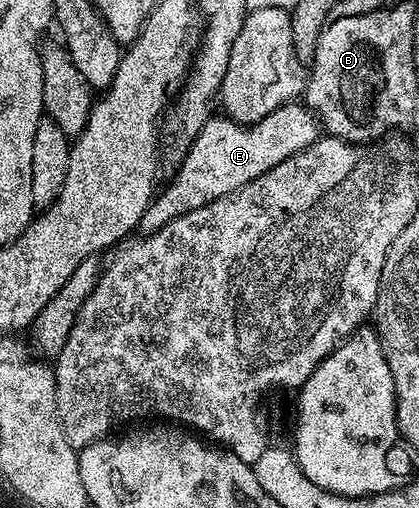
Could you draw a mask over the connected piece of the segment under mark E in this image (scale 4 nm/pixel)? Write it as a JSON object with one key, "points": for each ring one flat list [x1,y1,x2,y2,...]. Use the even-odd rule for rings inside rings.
{"points":[[299,101,287,102,251,126,242,126,227,116,219,117,209,117,184,159,175,167,172,183,165,190,163,187,158,197,148,205,138,227,141,235,153,234,186,212,194,212,196,208,236,193,246,184,258,180,258,176,282,164,282,160,310,148,322,134,315,114]]}

